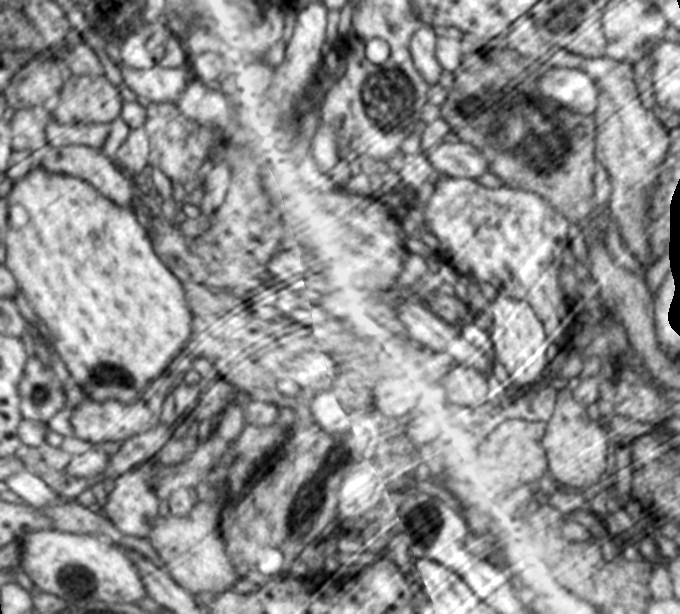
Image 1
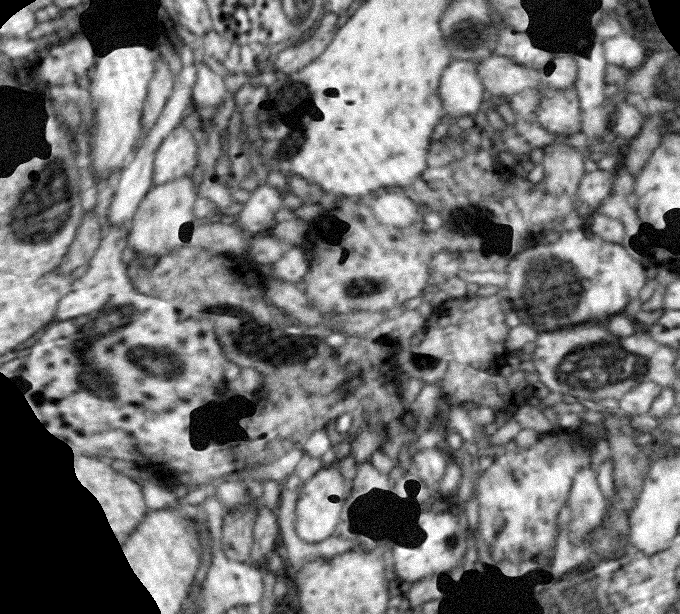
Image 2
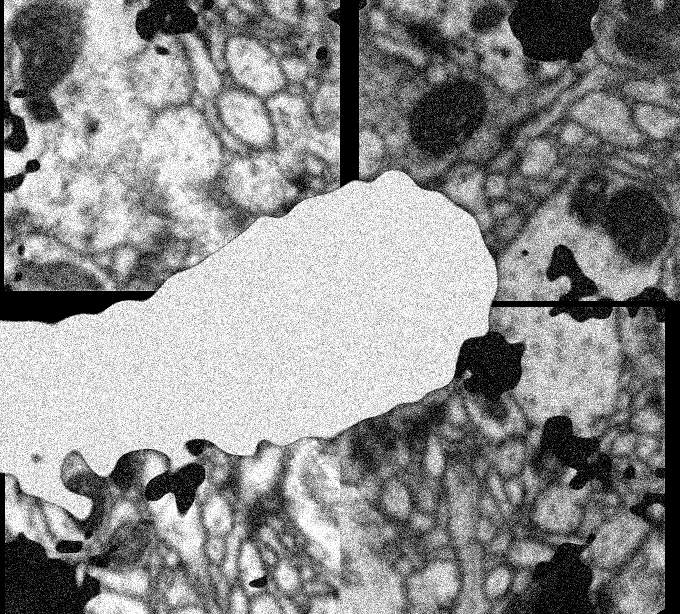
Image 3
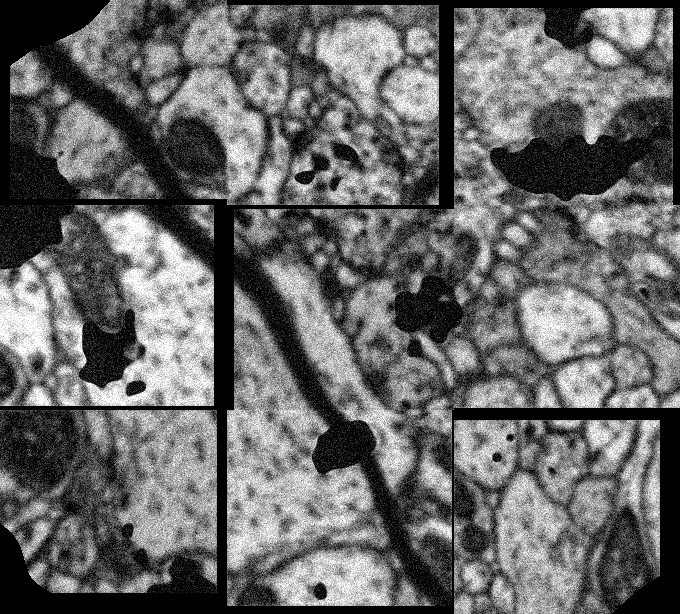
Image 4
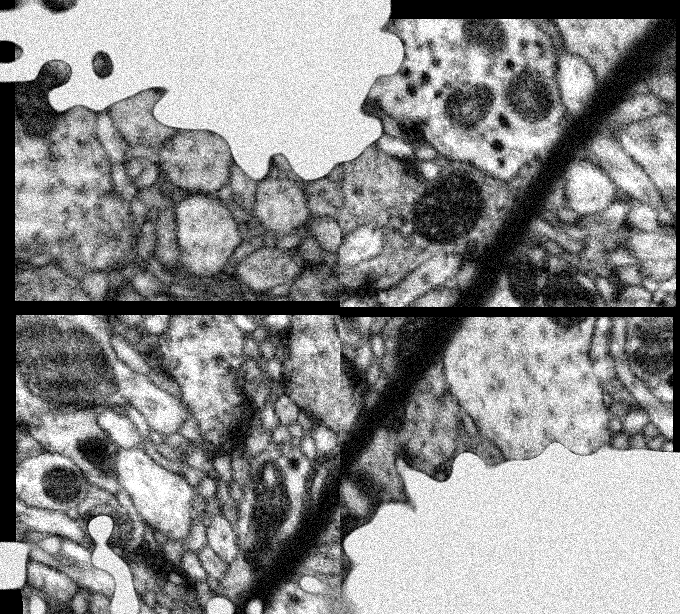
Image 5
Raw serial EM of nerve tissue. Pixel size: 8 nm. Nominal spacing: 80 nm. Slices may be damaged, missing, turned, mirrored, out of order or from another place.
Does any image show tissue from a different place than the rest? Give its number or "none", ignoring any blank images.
4

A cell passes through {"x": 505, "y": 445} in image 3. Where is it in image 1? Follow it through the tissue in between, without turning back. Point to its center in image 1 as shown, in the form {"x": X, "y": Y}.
{"x": 133, "y": 151}

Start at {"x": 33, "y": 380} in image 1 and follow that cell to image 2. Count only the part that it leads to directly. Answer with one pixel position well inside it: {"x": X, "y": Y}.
{"x": 293, "y": 59}

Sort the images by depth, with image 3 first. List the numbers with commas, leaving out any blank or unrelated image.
3, 5, 2, 1

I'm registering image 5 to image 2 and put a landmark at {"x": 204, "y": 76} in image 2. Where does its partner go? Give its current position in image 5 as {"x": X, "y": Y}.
{"x": 646, "y": 247}

